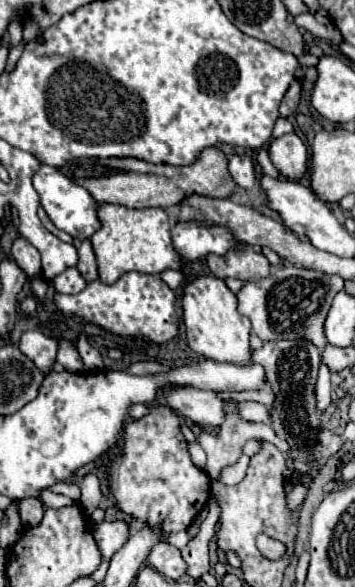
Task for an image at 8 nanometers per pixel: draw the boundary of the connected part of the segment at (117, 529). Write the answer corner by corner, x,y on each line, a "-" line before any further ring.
123,519
103,521
93,527
93,537
103,553
103,559
111,559
129,539
129,525

